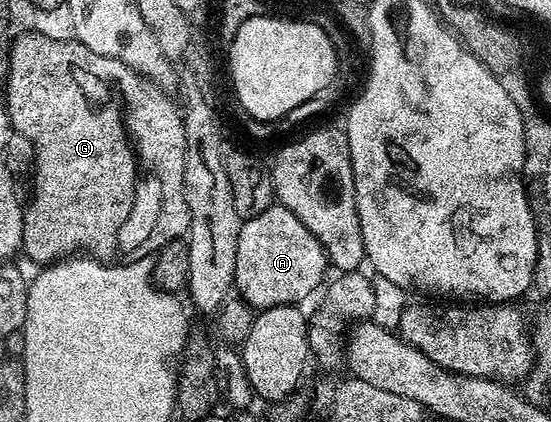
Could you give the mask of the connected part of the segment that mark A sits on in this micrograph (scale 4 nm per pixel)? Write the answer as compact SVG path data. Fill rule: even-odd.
M273 203L261 215L243 221L237 239L234 288L252 309L262 311L288 303L303 303L303 300L324 284L323 276L329 270L327 253L321 243L308 231L303 223L283 205Z

